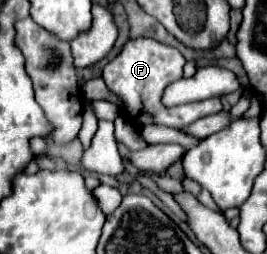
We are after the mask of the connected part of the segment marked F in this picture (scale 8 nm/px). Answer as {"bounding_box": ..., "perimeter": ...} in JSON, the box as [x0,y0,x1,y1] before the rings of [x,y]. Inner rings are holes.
{"bounding_box":[102,36,223,130],"perimeter":[[[138,36],[138,38],[126,40],[120,54],[104,66],[102,78],[104,78],[106,86],[116,96],[120,96],[122,108],[124,108],[122,114],[136,130],[144,128],[148,124],[170,126],[170,128],[186,128],[200,118],[219,113],[223,110],[223,106],[219,97],[200,100],[200,102],[190,102],[190,104],[182,104],[182,106],[170,106],[170,108],[166,108],[162,104],[164,88],[170,82],[183,77],[185,63],[186,59],[174,46],[160,42],[160,40],[154,40],[154,38]]]}

